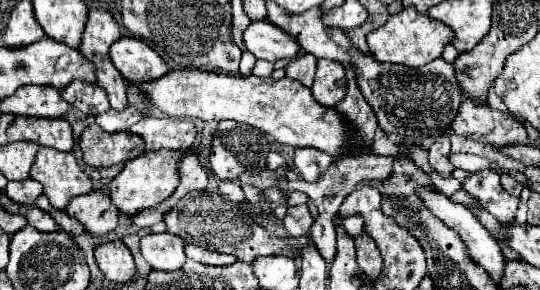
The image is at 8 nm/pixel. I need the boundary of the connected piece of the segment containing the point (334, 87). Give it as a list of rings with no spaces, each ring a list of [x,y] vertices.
[[[317,59],[317,75],[311,87],[313,97],[325,107],[335,107],[335,103],[343,99],[345,87],[347,81],[341,63],[331,59]]]

